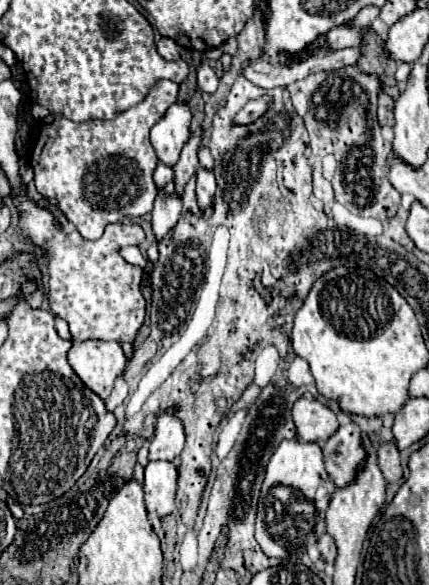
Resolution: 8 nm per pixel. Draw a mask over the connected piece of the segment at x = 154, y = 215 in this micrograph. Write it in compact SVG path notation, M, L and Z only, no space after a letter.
M159 189L157 199L155 199L155 207L151 211L151 223L153 223L153 233L155 239L163 239L163 235L175 227L175 223L181 217L181 197L175 193L165 193L163 189Z

